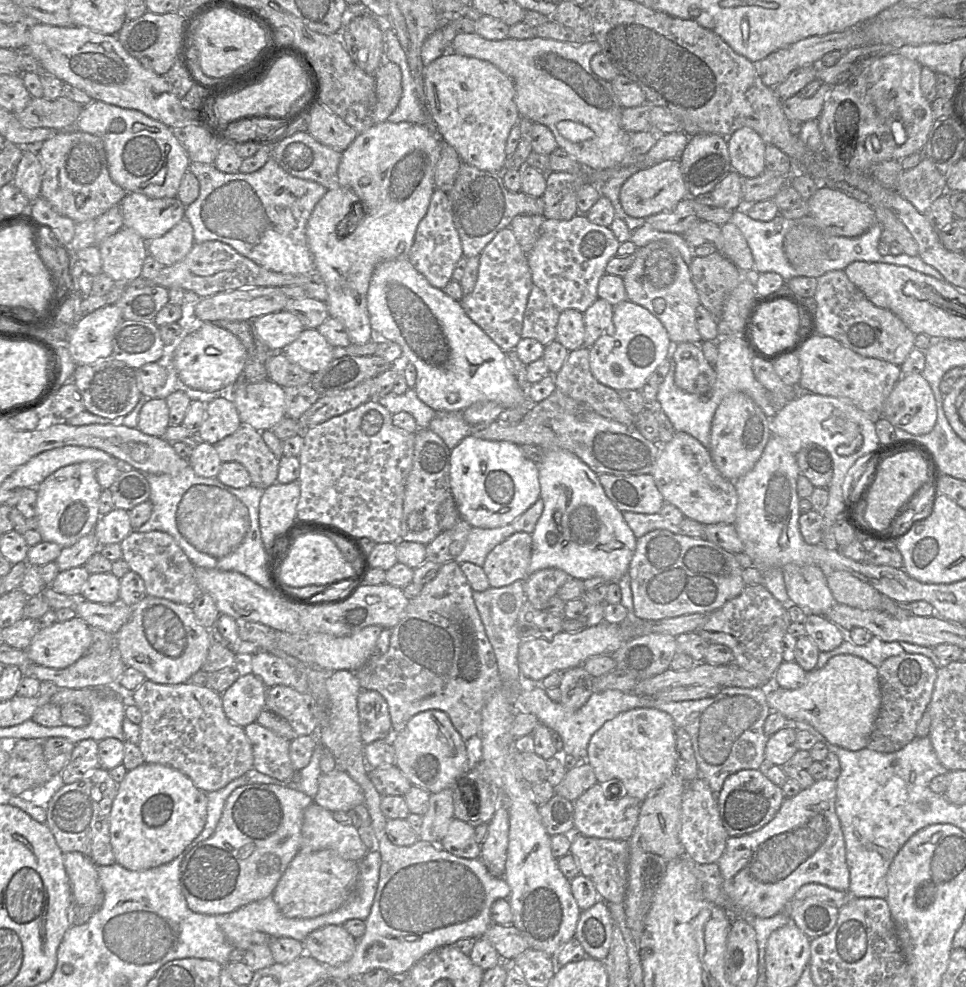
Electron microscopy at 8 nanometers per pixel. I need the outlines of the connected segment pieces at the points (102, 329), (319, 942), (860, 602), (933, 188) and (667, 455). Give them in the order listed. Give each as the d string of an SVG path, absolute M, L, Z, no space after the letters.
M116 304L105 305L82 317L71 328L67 347L76 365L93 364L112 355L115 328L123 320Z
M327 925L309 933L302 943L306 954L321 963L335 966L353 956L357 939L342 925Z
M846 571L826 572L828 587L841 604L861 610L882 610L882 594Z
M923 157L916 167L900 174L895 192L925 214L932 203L947 192L945 176Z
M676 432L671 441L660 445L651 475L664 501L679 508L686 518L703 525L735 523L738 495L734 482L721 475L708 449L693 436Z

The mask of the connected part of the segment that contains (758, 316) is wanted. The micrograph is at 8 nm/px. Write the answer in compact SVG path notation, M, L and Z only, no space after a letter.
M777 300L757 307L748 337L764 353L771 354L793 343L798 324L796 307L787 300Z

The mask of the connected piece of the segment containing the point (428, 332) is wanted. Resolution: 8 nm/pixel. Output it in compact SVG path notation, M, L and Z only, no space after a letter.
M409 259L384 261L376 266L367 292L367 309L372 330L397 343L401 347L403 361L413 364L417 372L413 389L418 398L436 412L463 411L481 401L496 402L504 409L532 404L527 389L510 370L506 352L469 318L460 301L433 287Z

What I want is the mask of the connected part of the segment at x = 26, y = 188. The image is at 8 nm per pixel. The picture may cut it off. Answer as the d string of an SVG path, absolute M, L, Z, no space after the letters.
M35 148L23 149L12 182L32 202L40 196L44 167Z

